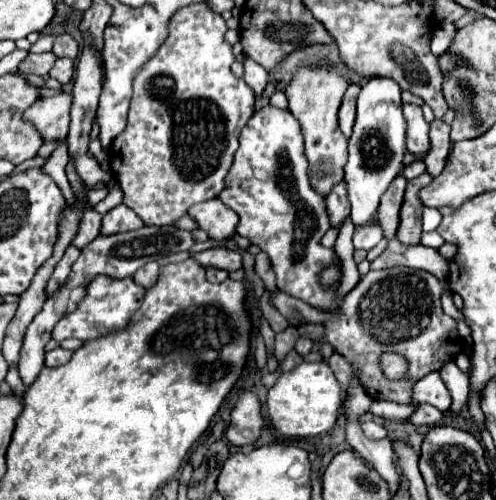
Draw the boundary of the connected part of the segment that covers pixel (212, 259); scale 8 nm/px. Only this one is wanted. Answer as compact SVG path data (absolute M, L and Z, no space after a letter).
M216 247L216 249L208 249L202 253L192 255L202 267L220 267L226 271L236 271L242 267L242 255L240 251L232 251L226 247Z

